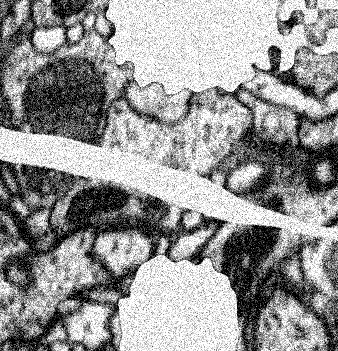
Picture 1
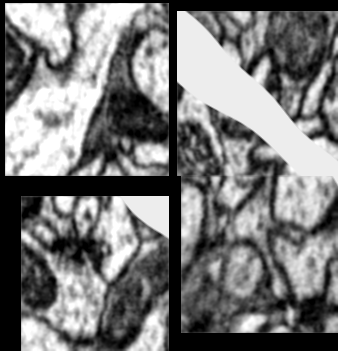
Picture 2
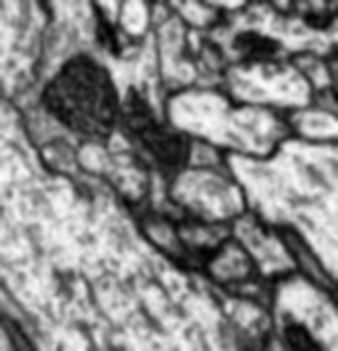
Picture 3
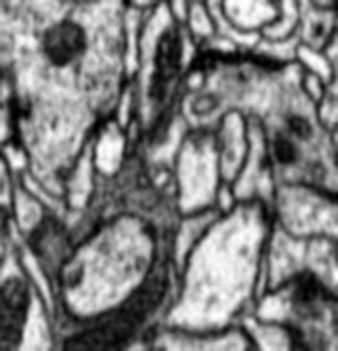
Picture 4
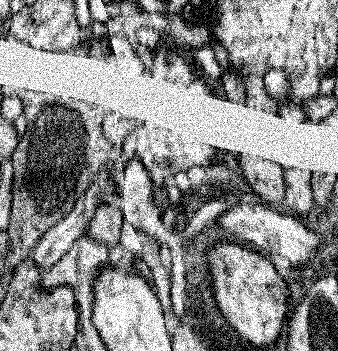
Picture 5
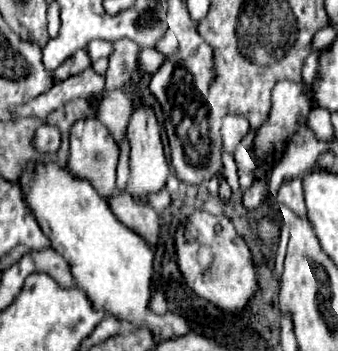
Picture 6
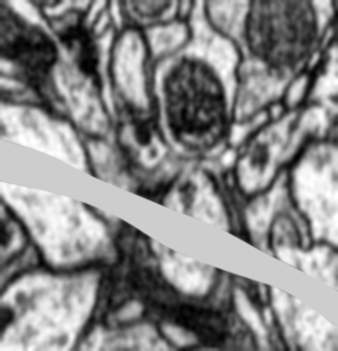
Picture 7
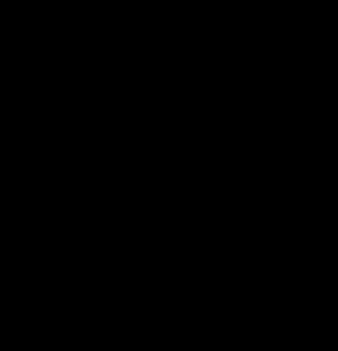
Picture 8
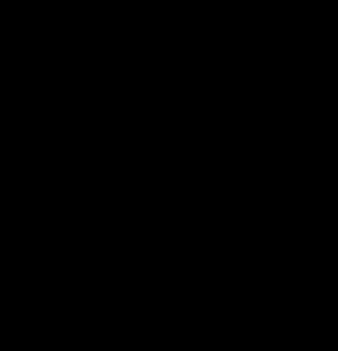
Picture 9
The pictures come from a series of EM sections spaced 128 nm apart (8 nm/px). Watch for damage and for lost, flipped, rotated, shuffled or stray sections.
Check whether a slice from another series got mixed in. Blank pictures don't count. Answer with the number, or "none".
3

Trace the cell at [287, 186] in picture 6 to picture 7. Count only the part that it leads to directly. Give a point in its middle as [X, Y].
[259, 215]

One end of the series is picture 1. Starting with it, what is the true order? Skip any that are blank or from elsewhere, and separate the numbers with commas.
1, 5, 4, 6, 7, 2

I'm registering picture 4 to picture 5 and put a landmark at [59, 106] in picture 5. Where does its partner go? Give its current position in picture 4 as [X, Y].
[282, 82]

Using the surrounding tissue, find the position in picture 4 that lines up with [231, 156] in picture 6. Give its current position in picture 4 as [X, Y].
[114, 142]

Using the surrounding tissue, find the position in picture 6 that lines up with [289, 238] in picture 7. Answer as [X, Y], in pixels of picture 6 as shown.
[294, 258]

